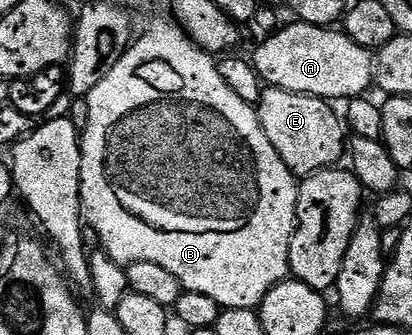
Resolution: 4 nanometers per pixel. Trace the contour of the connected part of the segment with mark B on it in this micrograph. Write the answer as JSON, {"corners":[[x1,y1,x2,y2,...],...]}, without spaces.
{"corners":[[175,21,156,22,144,35,137,37,135,41,128,47,128,51,118,60,118,64,114,64,114,68,110,68,110,72,106,72,106,76,98,83,98,88,94,88,86,96,88,102,88,123,82,126,82,137,80,139,80,151,82,152,82,184,80,185,80,209,82,217,91,229,96,231,96,236,103,253,109,254,115,262,127,268,135,262,149,262,150,264,158,264,162,268,166,268,166,272,174,272,174,276,178,276,181,287,184,290,193,290,194,292,202,292,202,296,210,296,210,300,214,300,223,309,230,308,246,308,247,310,256,310,260,302,266,296,266,292,270,292,270,288,274,288,279,282,285,281,289,277,288,269,288,253,290,252,290,244,292,243,292,234,296,231,296,205,298,204,298,192,300,187,295,174,290,172,290,168,286,168,286,164,282,164,282,156,278,156,278,152,274,152,274,144,270,144,270,140,266,140,266,132,262,132,262,124,260,117,256,114,256,108,253,103,242,100,231,90,226,84,226,80,222,80,220,75,220,67,217,59,209,54,207,50,197,46]]}

